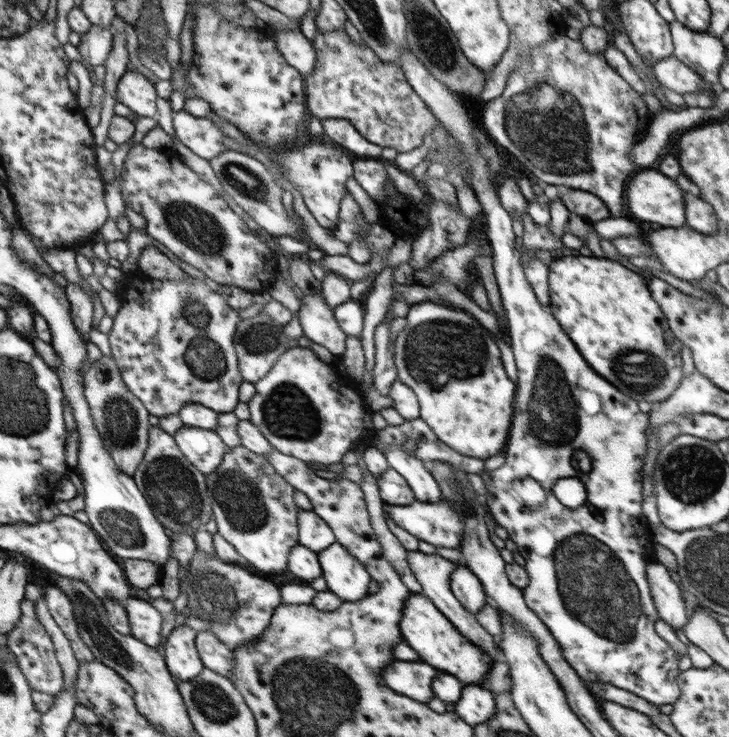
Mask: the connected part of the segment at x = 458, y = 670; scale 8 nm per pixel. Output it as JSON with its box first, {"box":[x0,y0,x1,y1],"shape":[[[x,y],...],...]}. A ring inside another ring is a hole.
{"box":[399,593,493,685],"shape":[[[411,593],[405,600],[403,608],[403,615],[401,623],[399,624],[403,636],[403,642],[408,643],[410,648],[420,656],[420,661],[432,666],[437,672],[441,674],[448,674],[456,677],[458,681],[464,685],[480,685],[482,681],[488,676],[488,672],[493,668],[492,658],[488,653],[482,652],[480,648],[476,648],[472,641],[465,639],[464,636],[458,632],[458,629],[442,614],[434,603],[424,594]]]}

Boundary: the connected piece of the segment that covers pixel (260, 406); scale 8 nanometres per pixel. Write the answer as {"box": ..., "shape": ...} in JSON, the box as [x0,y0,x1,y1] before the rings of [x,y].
{"box":[247,346,369,464],"shape":[[[298,346],[283,352],[268,374],[257,380],[254,386],[257,393],[247,402],[250,410],[249,421],[259,428],[264,438],[281,454],[304,463],[338,464],[348,451],[355,449],[358,438],[362,438],[367,432],[363,422],[369,409],[358,390],[346,386],[340,375],[308,347]]]}

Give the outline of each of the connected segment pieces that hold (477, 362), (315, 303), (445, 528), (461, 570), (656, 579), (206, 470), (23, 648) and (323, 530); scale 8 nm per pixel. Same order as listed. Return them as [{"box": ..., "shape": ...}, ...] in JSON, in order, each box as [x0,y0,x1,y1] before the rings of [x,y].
[{"box":[394,301,514,461],"shape":[[[426,301],[408,308],[408,324],[398,333],[394,362],[397,378],[415,393],[419,402],[419,417],[432,432],[460,454],[486,461],[496,456],[508,440],[510,416],[514,412],[514,382],[504,372],[500,349],[492,333],[469,313],[450,309],[446,303]]]},{"box":[297,292,348,356],"shape":[[[321,292],[304,294],[297,315],[304,336],[328,348],[333,355],[343,356],[348,336],[340,329],[334,311]]]},{"box":[383,498,464,548],"shape":[[[442,498],[440,502],[414,501],[406,506],[383,506],[398,526],[436,547],[459,548],[464,532],[463,522],[454,509]]]},{"box":[450,565,487,616],"shape":[[[456,565],[450,575],[452,594],[474,616],[487,603],[487,594],[480,579],[467,567]]]},{"box":[645,559,688,630],"shape":[[[650,559],[645,568],[646,580],[659,618],[677,630],[688,622],[686,603],[680,595],[680,584],[670,577],[668,571],[656,559]]]},{"box":[173,425,229,475],"shape":[[[184,425],[173,435],[184,457],[205,475],[214,472],[229,449],[214,432]]]},{"box":[5,599,64,696],"shape":[[[29,599],[21,602],[21,611],[23,614],[21,614],[15,630],[12,630],[6,636],[5,644],[14,653],[16,662],[32,692],[42,692],[48,694],[48,696],[56,696],[64,690],[64,676],[61,666],[56,659],[52,640],[38,621],[34,605],[35,602]]]},{"box":[297,509,337,552],"shape":[[[300,509],[297,523],[299,544],[309,548],[312,552],[322,552],[337,541],[328,523],[313,510]]]}]

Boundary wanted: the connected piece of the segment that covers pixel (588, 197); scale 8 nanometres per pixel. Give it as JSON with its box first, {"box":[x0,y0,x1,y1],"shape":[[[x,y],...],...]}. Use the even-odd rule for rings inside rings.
{"box":[560,189,610,220],"shape":[[[572,189],[560,196],[560,198],[562,198],[562,202],[564,202],[571,214],[580,216],[585,220],[586,218],[604,220],[604,218],[610,216],[610,212],[608,212],[604,202],[598,196],[590,194],[590,192]]]}

